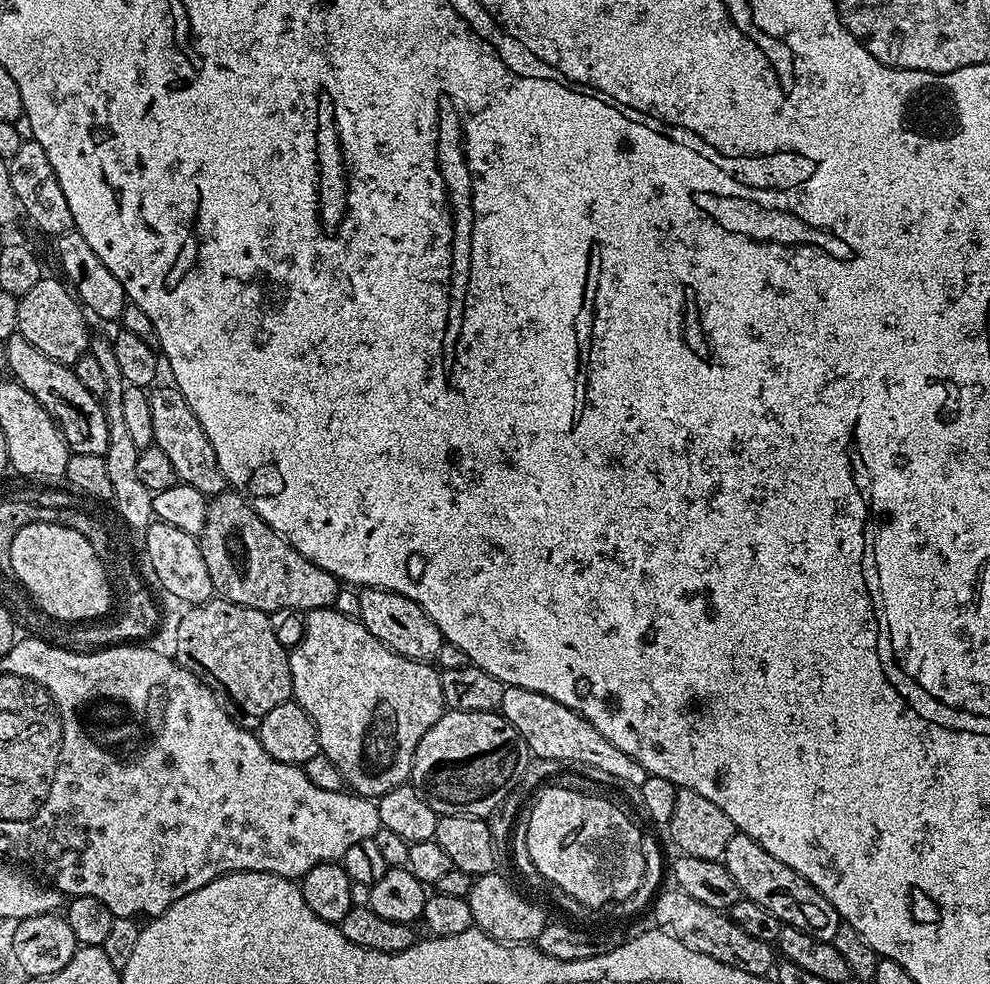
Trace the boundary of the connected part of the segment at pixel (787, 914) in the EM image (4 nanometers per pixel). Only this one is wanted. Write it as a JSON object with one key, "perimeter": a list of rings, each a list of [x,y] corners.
{"perimeter":[[[737,831],[733,834],[724,851],[722,862],[726,866],[726,870],[730,870],[730,878],[734,878],[734,882],[738,882],[741,897],[758,902],[758,906],[766,906],[766,910],[770,910],[770,914],[774,914],[774,918],[778,918],[781,925],[797,928],[814,938],[829,942],[838,934],[838,926],[842,921],[838,910],[834,910],[834,906],[828,899],[813,884],[806,882],[806,878],[802,878],[802,874],[790,870],[790,866],[786,866],[786,862],[778,862],[778,858],[774,858],[774,854],[766,854],[766,850],[762,850],[762,846],[758,846],[758,842],[754,842],[754,838],[750,838],[745,832]]]}

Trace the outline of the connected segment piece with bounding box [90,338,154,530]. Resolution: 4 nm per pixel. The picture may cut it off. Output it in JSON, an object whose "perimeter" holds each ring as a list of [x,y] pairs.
{"perimeter":[[[93,339],[90,344],[90,354],[98,358],[98,363],[102,365],[102,371],[106,373],[106,394],[102,397],[104,405],[104,417],[108,427],[108,445],[103,457],[106,462],[106,471],[110,473],[110,486],[112,487],[111,503],[117,516],[127,522],[132,530],[144,530],[153,523],[152,498],[153,492],[146,486],[142,486],[142,478],[138,478],[138,454],[140,448],[134,446],[130,439],[130,434],[126,430],[124,411],[122,410],[122,394],[125,390],[125,382],[122,374],[118,370],[118,362],[114,359],[111,339]]]}

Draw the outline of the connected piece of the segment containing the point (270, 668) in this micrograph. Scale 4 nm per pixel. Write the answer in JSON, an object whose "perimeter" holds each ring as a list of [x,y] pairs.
{"perimeter":[[[219,598],[189,607],[185,612],[188,613],[176,624],[176,663],[197,676],[211,690],[222,710],[226,710],[234,723],[249,730],[259,729],[262,718],[266,718],[266,714],[270,714],[278,702],[292,699],[289,649],[284,648],[274,635],[269,613]]]}

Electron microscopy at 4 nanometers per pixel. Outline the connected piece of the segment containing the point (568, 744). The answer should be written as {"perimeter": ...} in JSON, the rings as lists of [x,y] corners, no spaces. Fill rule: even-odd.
{"perimeter":[[[505,687],[498,711],[510,722],[510,726],[514,726],[514,730],[518,730],[523,747],[532,756],[561,762],[569,760],[572,764],[589,764],[590,767],[629,784],[632,790],[639,790],[649,776],[642,765],[630,758],[630,754],[622,754],[622,750],[618,750],[618,746],[610,742],[610,738],[605,738],[599,730],[594,730],[594,726],[590,726],[590,722],[586,722],[582,714],[570,710],[570,706],[562,706],[562,702],[554,702],[554,698],[546,694]]]}

